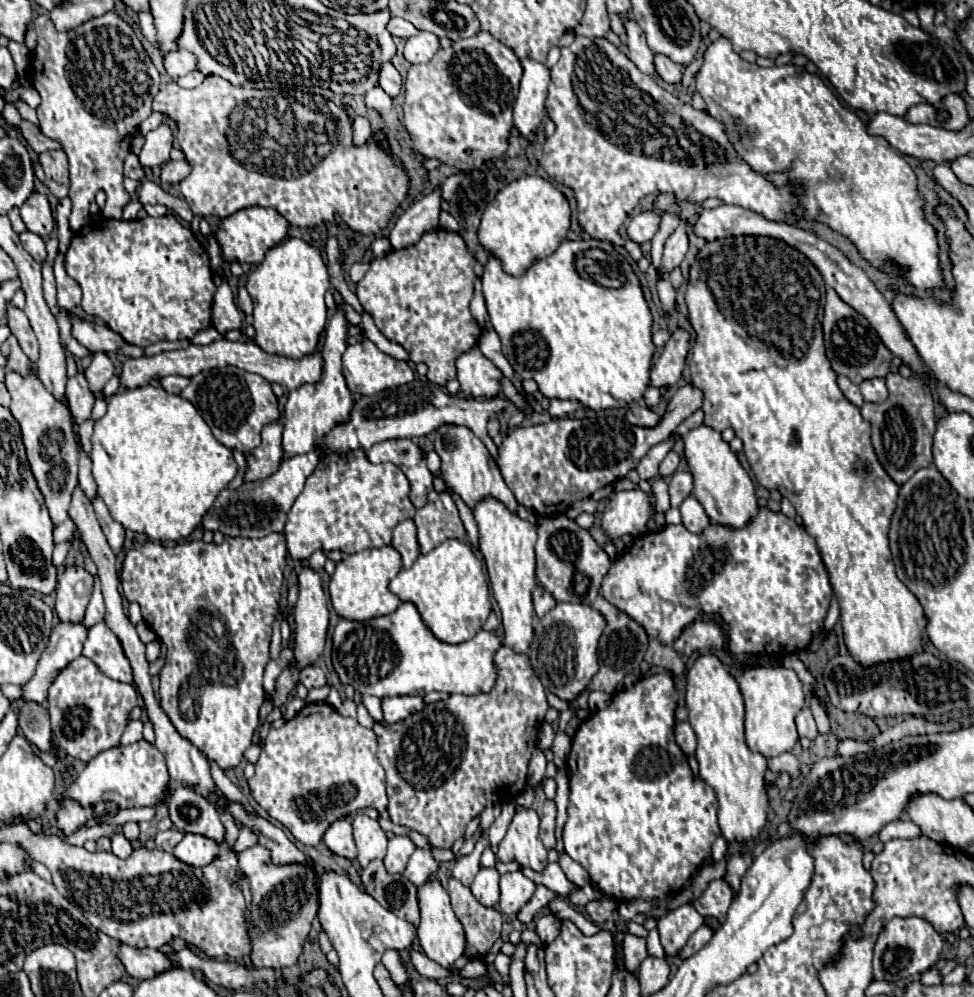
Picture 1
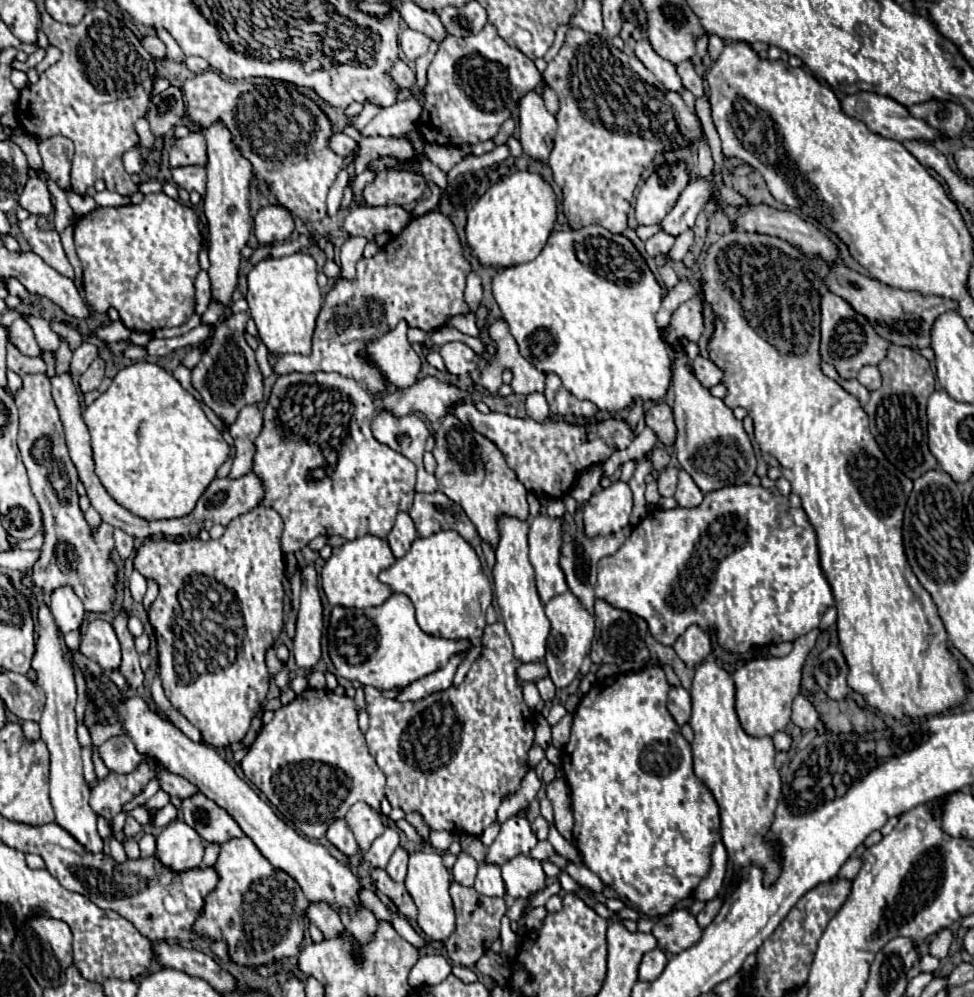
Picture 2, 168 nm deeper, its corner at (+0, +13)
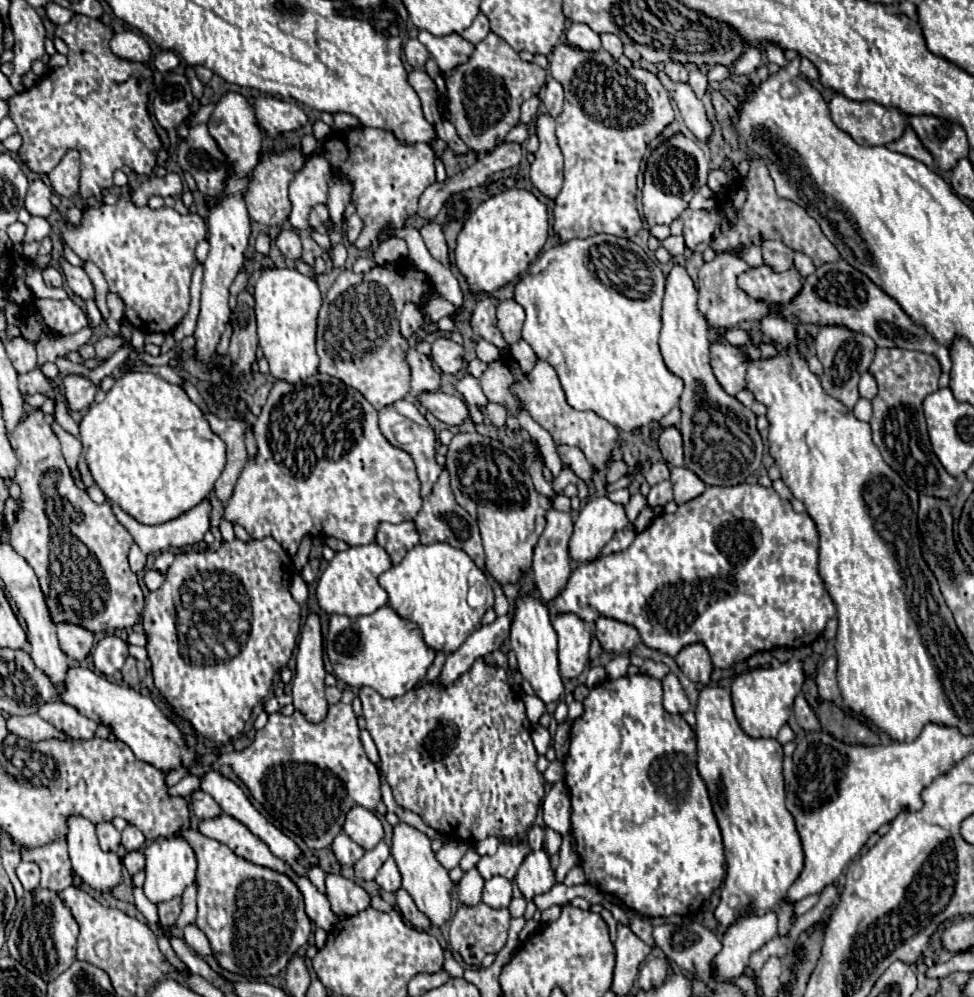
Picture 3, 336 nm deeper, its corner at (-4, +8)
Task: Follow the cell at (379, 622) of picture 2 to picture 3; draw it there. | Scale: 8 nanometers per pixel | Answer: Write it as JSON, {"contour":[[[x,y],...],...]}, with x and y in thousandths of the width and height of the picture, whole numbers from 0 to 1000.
{"contour":[[[393,608],[379,618],[358,620],[340,616],[334,652],[342,674],[358,688],[379,688],[393,700],[406,700],[420,694],[436,680],[438,670],[447,662],[447,654],[432,642],[430,632],[414,622],[401,608]]]}

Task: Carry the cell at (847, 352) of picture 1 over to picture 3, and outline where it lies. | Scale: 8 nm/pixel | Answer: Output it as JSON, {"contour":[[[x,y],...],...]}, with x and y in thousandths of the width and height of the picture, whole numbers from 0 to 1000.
{"contour":[[[845,327],[837,339],[837,349],[839,349],[839,359],[845,365],[845,375],[841,381],[847,395],[861,401],[870,409],[876,409],[882,401],[882,393],[880,393],[882,379],[892,371],[894,361],[898,357],[898,343],[892,337],[870,333],[870,329]]]}

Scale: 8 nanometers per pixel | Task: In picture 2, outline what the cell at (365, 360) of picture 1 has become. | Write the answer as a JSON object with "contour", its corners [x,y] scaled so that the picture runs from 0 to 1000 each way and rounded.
{"contour":[[[410,322],[403,332],[377,344],[371,352],[371,358],[379,360],[391,372],[393,380],[406,388],[420,388],[432,372],[432,360],[418,342],[418,330],[418,324]]]}

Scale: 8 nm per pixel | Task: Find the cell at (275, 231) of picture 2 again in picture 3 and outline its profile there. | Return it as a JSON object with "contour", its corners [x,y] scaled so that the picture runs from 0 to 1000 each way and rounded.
{"contour":[[[291,231],[286,237],[284,237],[284,249],[295,257],[295,259],[299,259],[299,261],[307,261],[309,259],[309,253],[311,253],[311,249],[309,249],[309,241],[307,241],[307,237],[305,237],[305,233],[303,231]]]}

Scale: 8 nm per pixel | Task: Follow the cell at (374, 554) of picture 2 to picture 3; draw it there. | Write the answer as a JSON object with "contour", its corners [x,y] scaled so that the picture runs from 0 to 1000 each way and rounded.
{"contour":[[[385,544],[346,554],[325,584],[325,604],[330,612],[334,616],[354,616],[358,620],[383,616],[397,606],[397,594],[387,586],[389,576],[393,576],[397,570],[401,570],[401,562],[397,554]]]}

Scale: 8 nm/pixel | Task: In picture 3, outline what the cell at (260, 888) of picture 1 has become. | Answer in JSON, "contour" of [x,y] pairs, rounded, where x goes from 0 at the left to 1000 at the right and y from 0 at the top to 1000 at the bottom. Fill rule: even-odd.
{"contour":[[[202,830],[182,835],[202,859],[202,929],[215,941],[225,969],[247,979],[282,979],[297,961],[317,943],[319,923],[311,911],[311,899],[303,887],[276,871],[258,867],[241,859],[231,847],[208,839]],[[260,937],[264,939],[264,957],[260,957]]]}

